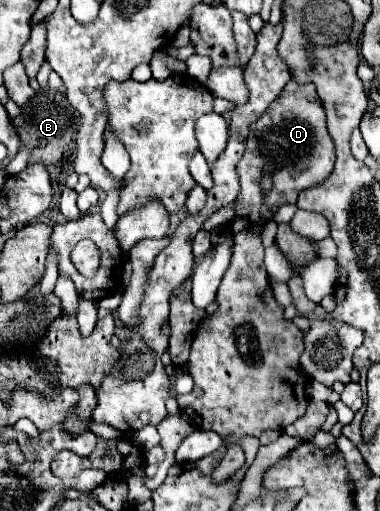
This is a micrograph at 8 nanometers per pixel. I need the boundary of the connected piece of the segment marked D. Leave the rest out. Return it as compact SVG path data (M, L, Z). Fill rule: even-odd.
M291 80L283 88L279 98L265 110L265 114L261 114L259 120L253 122L253 134L247 138L247 150L245 150L243 158L239 160L239 164L237 164L241 190L239 190L239 196L235 198L235 216L233 216L233 220L235 218L247 218L249 222L255 222L255 224L269 222L275 216L275 212L279 210L279 206L295 204L299 192L327 180L327 176L331 174L333 164L335 164L335 146L333 146L333 140L331 140L331 136L327 132L323 104L317 98L315 86L313 84L297 84L295 80ZM265 172L273 180L273 190L271 190L273 200L261 188L261 178L263 178Z

